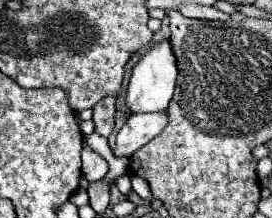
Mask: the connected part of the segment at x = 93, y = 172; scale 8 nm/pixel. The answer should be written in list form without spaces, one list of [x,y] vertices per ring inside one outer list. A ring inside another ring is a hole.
[[[85,143],[83,145],[83,175],[85,175],[85,179],[89,183],[99,181],[99,179],[103,179],[107,175],[107,171],[109,171],[107,161]]]

